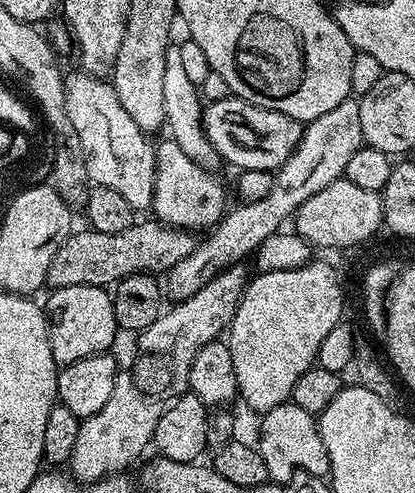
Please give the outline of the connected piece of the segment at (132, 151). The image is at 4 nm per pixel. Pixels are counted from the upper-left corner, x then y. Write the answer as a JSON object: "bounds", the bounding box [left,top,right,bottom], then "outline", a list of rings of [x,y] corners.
{"bounds":[66,73,156,213],"outline":[[[77,73],[78,75],[67,74],[66,80],[66,108],[68,109],[68,117],[72,121],[72,126],[76,128],[76,137],[80,137],[80,145],[84,149],[84,161],[86,162],[86,178],[91,184],[99,187],[107,187],[108,189],[116,189],[116,193],[120,193],[120,197],[124,197],[124,201],[128,201],[128,205],[134,212],[142,213],[142,210],[149,208],[154,201],[154,186],[156,185],[156,147],[152,142],[151,136],[140,129],[140,125],[136,125],[136,121],[132,121],[132,117],[128,117],[128,109],[124,109],[124,105],[120,105],[120,97],[116,97],[113,82],[107,81],[102,77],[95,77],[85,73]]]}

